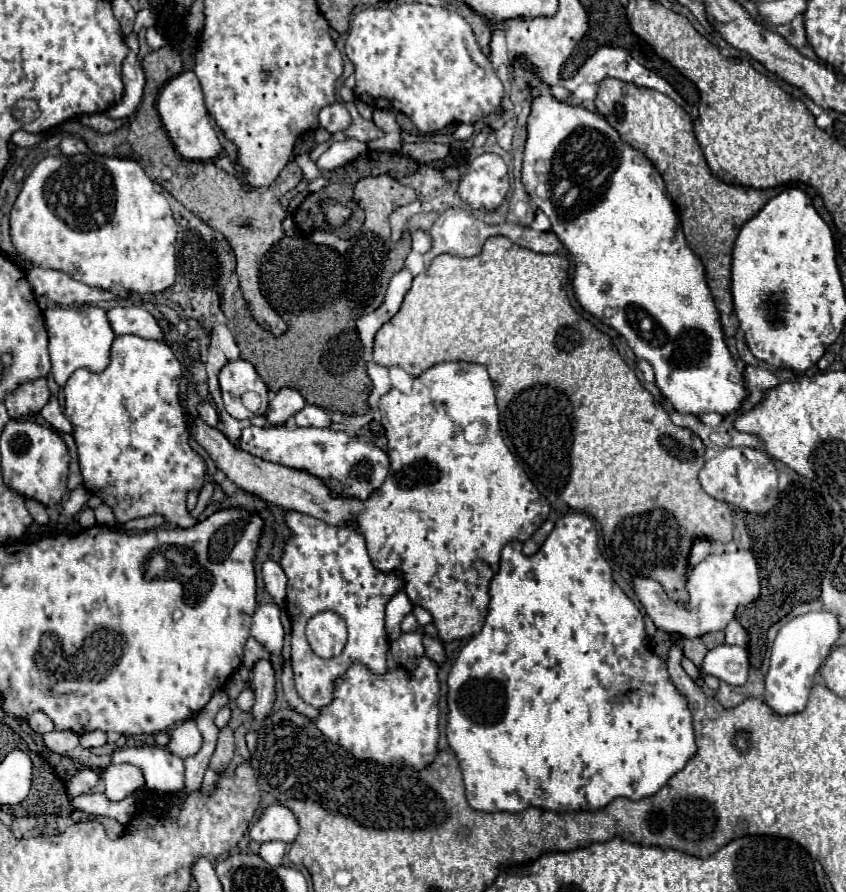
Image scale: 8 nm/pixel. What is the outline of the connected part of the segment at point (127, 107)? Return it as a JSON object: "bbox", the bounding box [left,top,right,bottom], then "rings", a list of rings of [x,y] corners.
{"bbox":[106,34,144,118],"rings":[[[130,34],[126,38],[126,44],[130,48],[130,54],[126,56],[124,64],[122,64],[122,80],[124,80],[124,96],[118,104],[114,104],[106,114],[110,118],[130,118],[136,114],[136,108],[142,100],[142,90],[144,90],[144,68],[142,62],[138,58],[138,50],[140,50],[140,42],[136,34]]]}

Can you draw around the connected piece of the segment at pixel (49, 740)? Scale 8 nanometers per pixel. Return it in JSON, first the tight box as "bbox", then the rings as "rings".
{"bbox":[44,732,80,754],"rings":[[[48,732],[44,736],[44,744],[54,752],[54,754],[66,754],[70,750],[74,750],[78,746],[78,740],[80,736],[74,734],[74,732]]]}

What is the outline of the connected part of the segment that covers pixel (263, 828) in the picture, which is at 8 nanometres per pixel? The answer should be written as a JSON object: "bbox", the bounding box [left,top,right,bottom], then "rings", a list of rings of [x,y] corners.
{"bbox":[250,804,298,844],"rings":[[[280,804],[268,806],[264,810],[264,814],[260,816],[260,820],[254,822],[254,826],[250,828],[250,838],[258,844],[272,842],[272,840],[292,844],[296,840],[296,836],[298,836],[296,816]]]}

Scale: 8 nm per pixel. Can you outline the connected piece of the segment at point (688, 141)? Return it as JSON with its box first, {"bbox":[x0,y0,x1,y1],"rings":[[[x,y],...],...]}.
{"bbox":[596,80,778,338],"rings":[[[602,80],[596,94],[596,112],[608,120],[624,142],[632,148],[644,152],[644,156],[662,174],[668,194],[680,214],[686,242],[690,250],[700,256],[706,268],[706,282],[720,312],[720,322],[726,338],[732,338],[738,330],[738,318],[734,314],[732,292],[730,292],[730,262],[734,240],[746,220],[750,220],[770,198],[778,194],[776,188],[756,190],[736,184],[724,184],[710,174],[704,154],[692,130],[692,120],[688,112],[674,100],[668,100],[662,92],[652,92],[650,88],[636,88],[634,84],[624,84],[622,80]]]}

